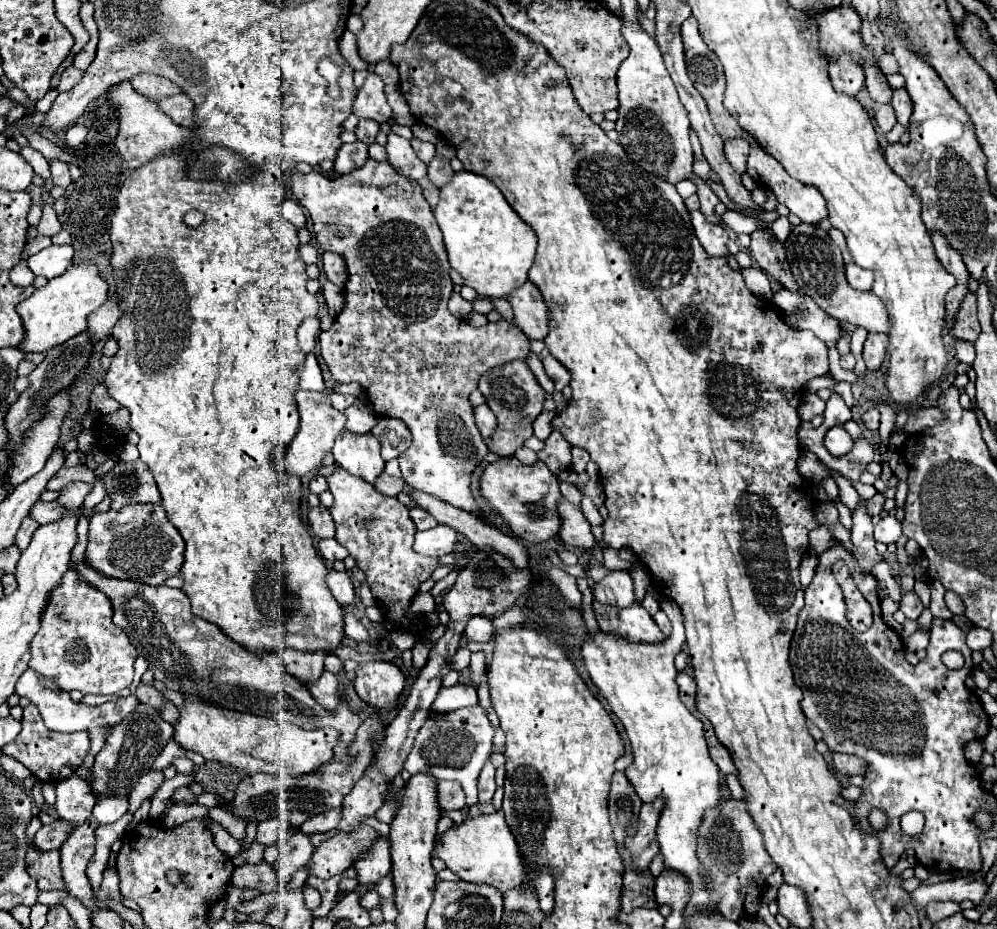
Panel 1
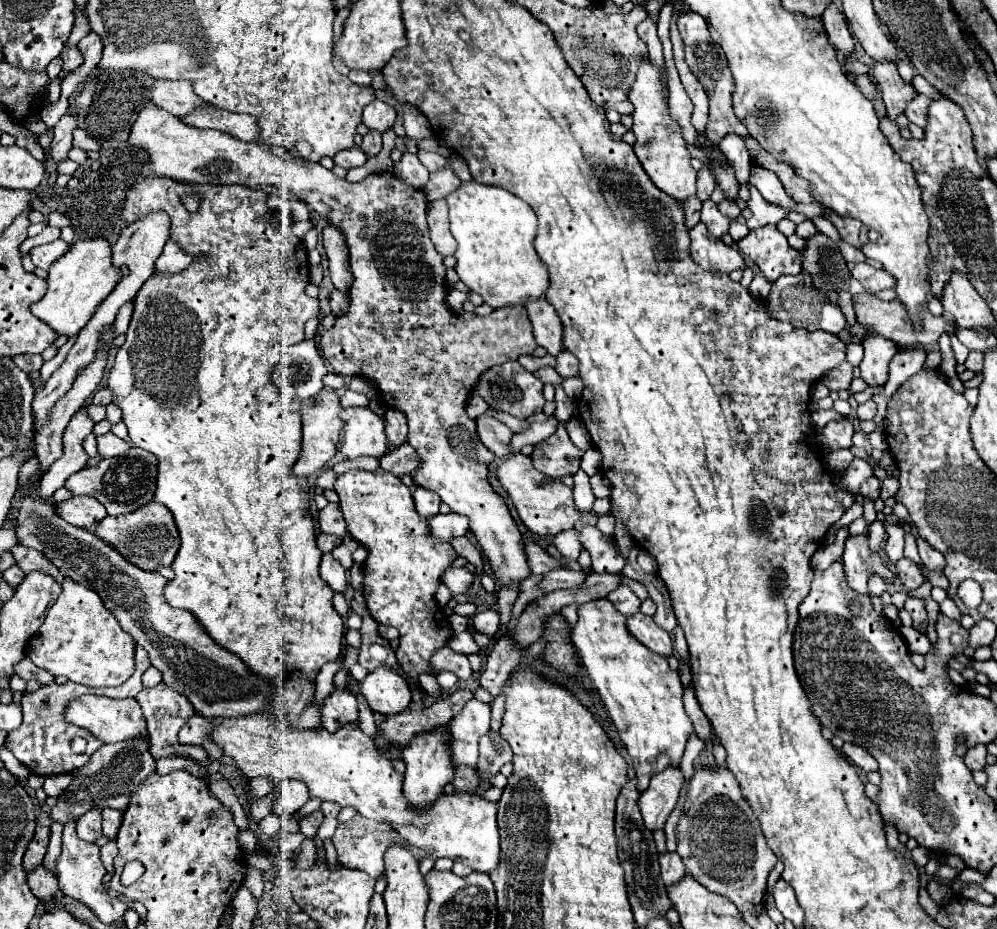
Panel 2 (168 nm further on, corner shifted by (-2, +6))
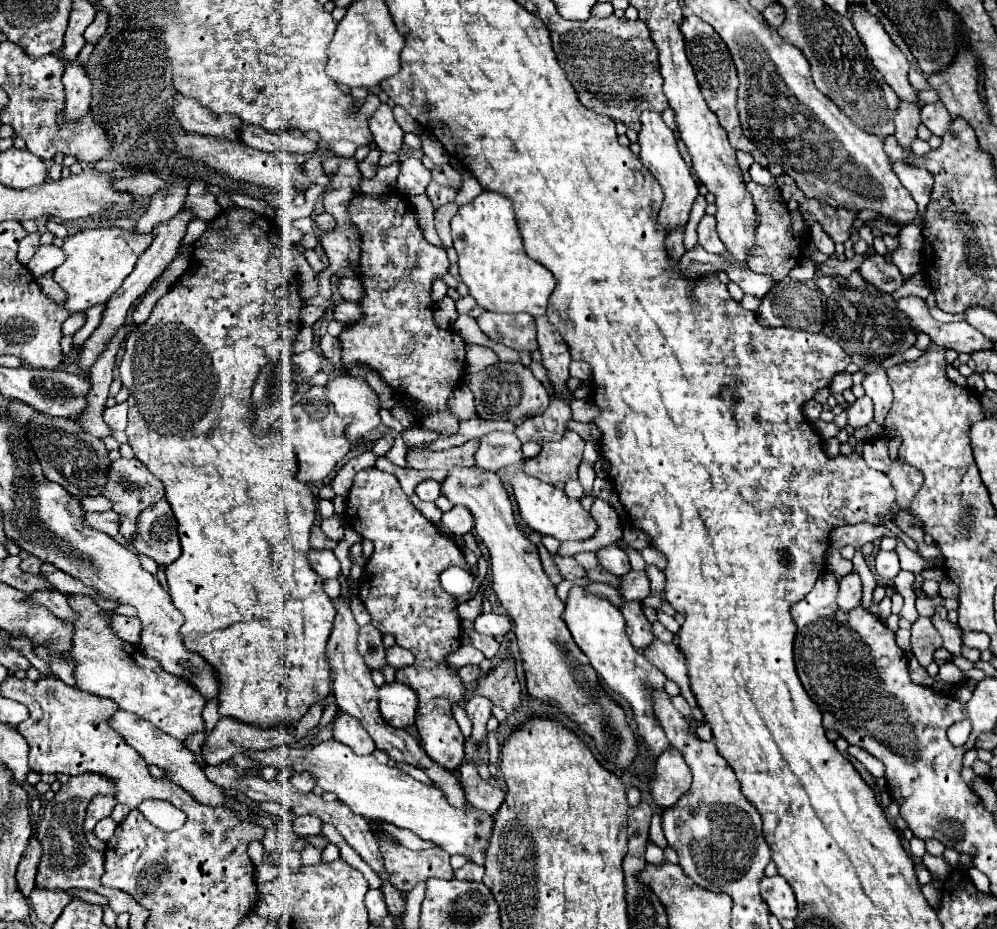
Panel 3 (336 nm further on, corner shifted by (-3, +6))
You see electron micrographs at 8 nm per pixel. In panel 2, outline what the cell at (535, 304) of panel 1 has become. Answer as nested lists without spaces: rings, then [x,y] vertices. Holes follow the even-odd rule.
[[[538,298],[532,302],[524,304],[528,310],[528,318],[534,326],[534,338],[538,342],[538,346],[544,346],[548,350],[548,354],[556,356],[558,352],[562,352],[562,322],[556,314],[556,310],[552,308],[552,304],[546,302],[546,298]]]

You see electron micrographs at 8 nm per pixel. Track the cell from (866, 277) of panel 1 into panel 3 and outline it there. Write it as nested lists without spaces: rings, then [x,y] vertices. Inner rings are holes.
[[[879,254],[867,256],[865,262],[861,264],[859,272],[863,274],[865,280],[875,284],[883,292],[895,292],[895,290],[899,290],[903,286],[903,276],[901,276],[899,268],[895,264],[891,264],[891,262],[887,262]]]

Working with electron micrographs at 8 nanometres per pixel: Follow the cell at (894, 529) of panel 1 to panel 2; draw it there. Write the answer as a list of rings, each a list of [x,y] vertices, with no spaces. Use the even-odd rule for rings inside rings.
[[[886,524],[886,532],[888,532],[888,540],[886,540],[886,558],[888,562],[896,562],[898,558],[902,558],[904,552],[904,530],[898,524]]]

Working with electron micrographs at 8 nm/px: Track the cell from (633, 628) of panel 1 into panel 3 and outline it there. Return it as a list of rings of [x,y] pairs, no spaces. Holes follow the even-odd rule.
[[[655,640],[647,650],[645,650],[645,656],[647,660],[659,668],[667,680],[673,680],[679,688],[681,688],[681,696],[689,702],[691,706],[691,714],[693,714],[693,720],[703,724],[705,722],[705,716],[701,712],[701,708],[697,706],[697,700],[689,688],[689,678],[687,678],[687,666],[685,666],[685,656],[683,652],[675,646],[675,644],[665,644],[661,640]]]

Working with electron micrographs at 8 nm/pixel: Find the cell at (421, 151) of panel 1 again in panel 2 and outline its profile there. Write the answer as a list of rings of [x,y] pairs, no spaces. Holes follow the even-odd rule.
[[[418,150],[418,158],[430,172],[436,172],[438,168],[442,168],[446,164],[446,158],[442,158],[434,152],[426,152],[426,150]]]

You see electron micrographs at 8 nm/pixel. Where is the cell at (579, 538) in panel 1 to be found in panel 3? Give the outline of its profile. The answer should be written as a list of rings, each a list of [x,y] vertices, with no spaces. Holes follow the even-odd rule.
[[[611,544],[611,546],[605,546],[605,548],[599,548],[599,554],[597,554],[601,566],[615,574],[615,576],[625,576],[631,566],[629,566],[629,558],[625,554],[625,550],[621,550],[617,544]]]

